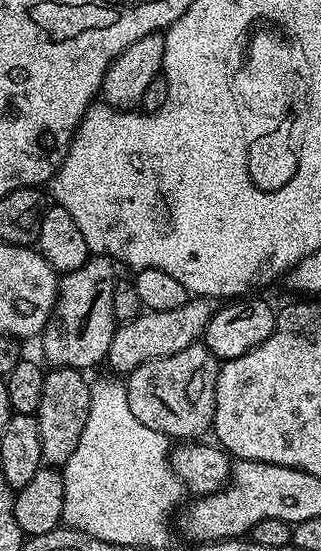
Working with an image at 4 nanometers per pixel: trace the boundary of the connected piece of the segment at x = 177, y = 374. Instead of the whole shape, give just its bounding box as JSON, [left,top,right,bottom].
[124,344,219,440]

